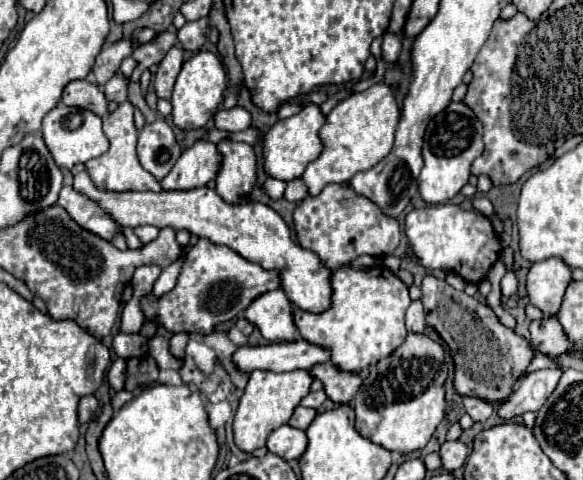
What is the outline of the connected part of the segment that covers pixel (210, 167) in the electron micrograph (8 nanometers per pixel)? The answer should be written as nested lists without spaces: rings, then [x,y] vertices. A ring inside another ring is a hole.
[[[197,140],[193,146],[183,150],[181,158],[161,184],[165,184],[165,190],[193,190],[197,186],[205,186],[215,180],[219,162],[221,156],[217,154],[217,146]]]

